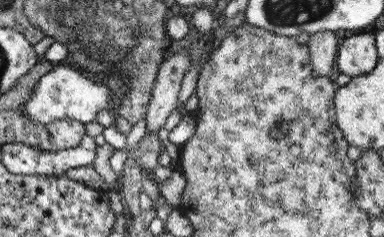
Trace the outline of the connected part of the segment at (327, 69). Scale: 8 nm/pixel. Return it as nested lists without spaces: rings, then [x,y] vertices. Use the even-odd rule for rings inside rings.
[[[315,33],[309,37],[309,69],[315,77],[333,77],[335,75],[335,57],[339,45],[335,43],[335,33]]]

